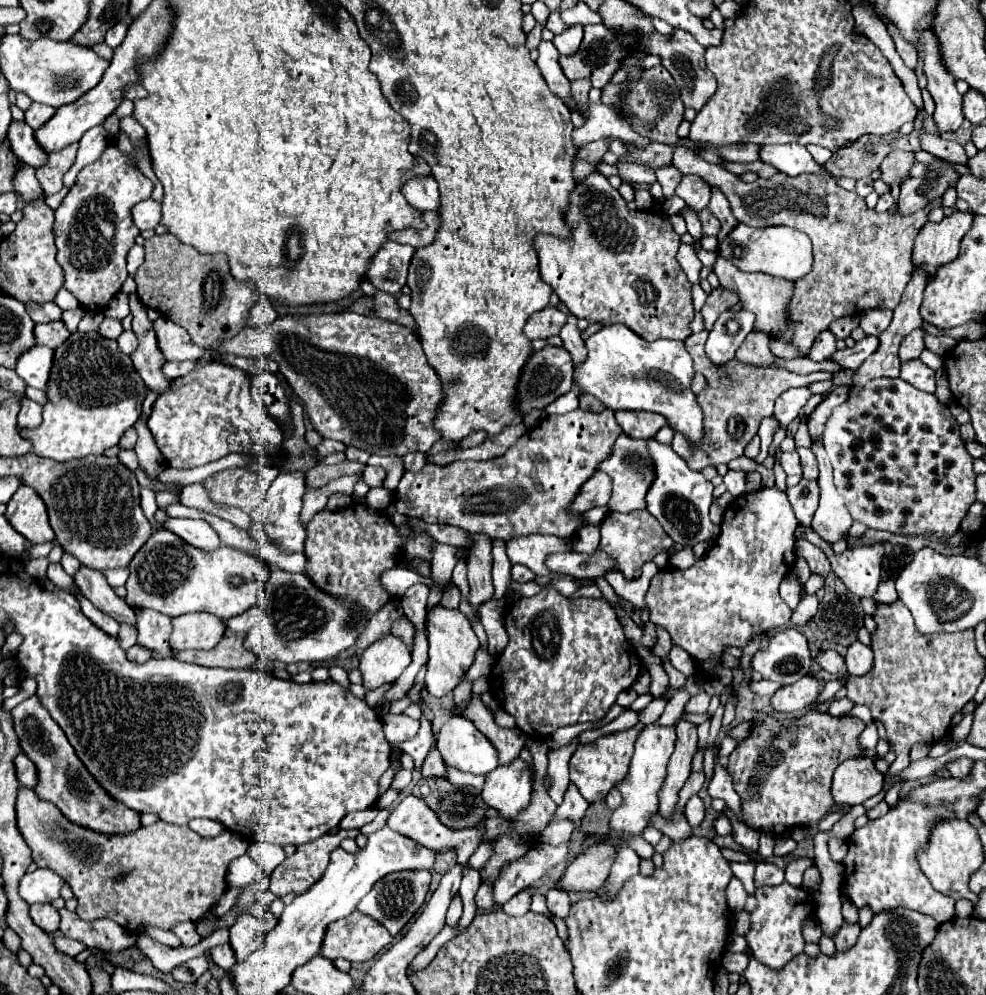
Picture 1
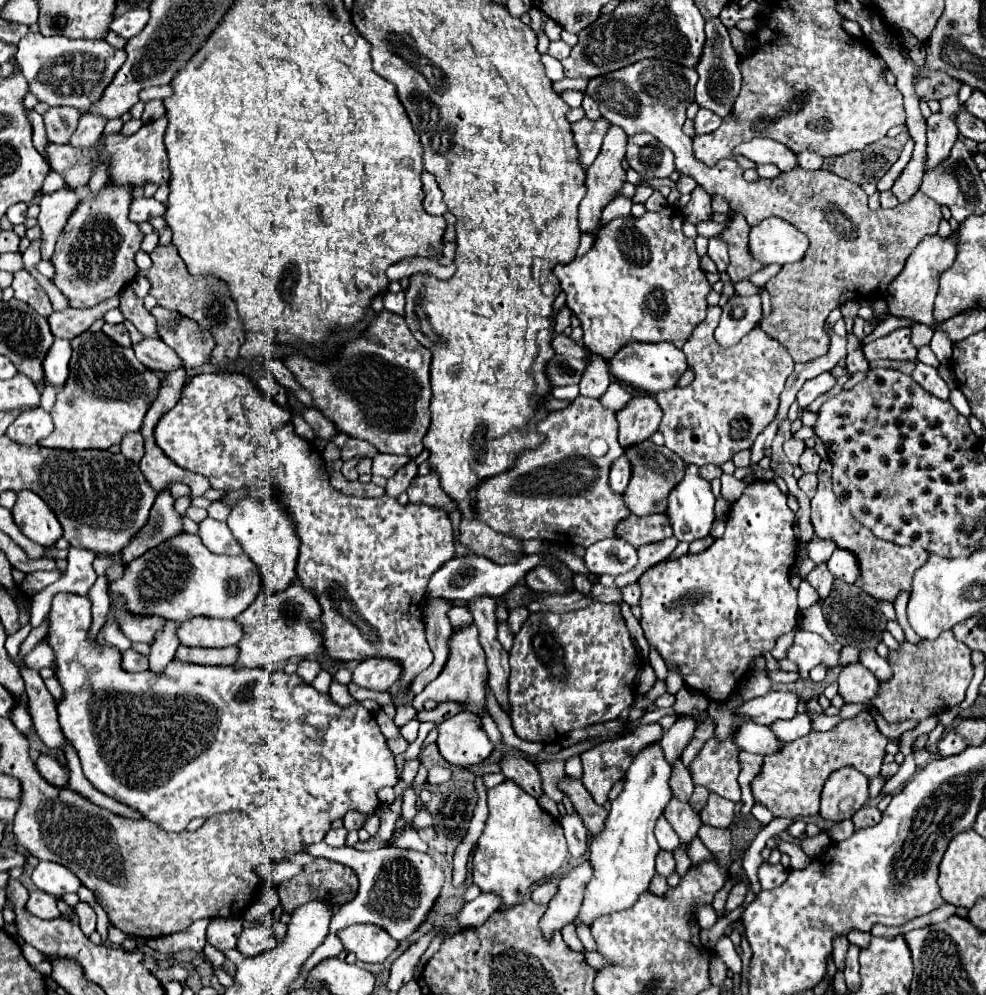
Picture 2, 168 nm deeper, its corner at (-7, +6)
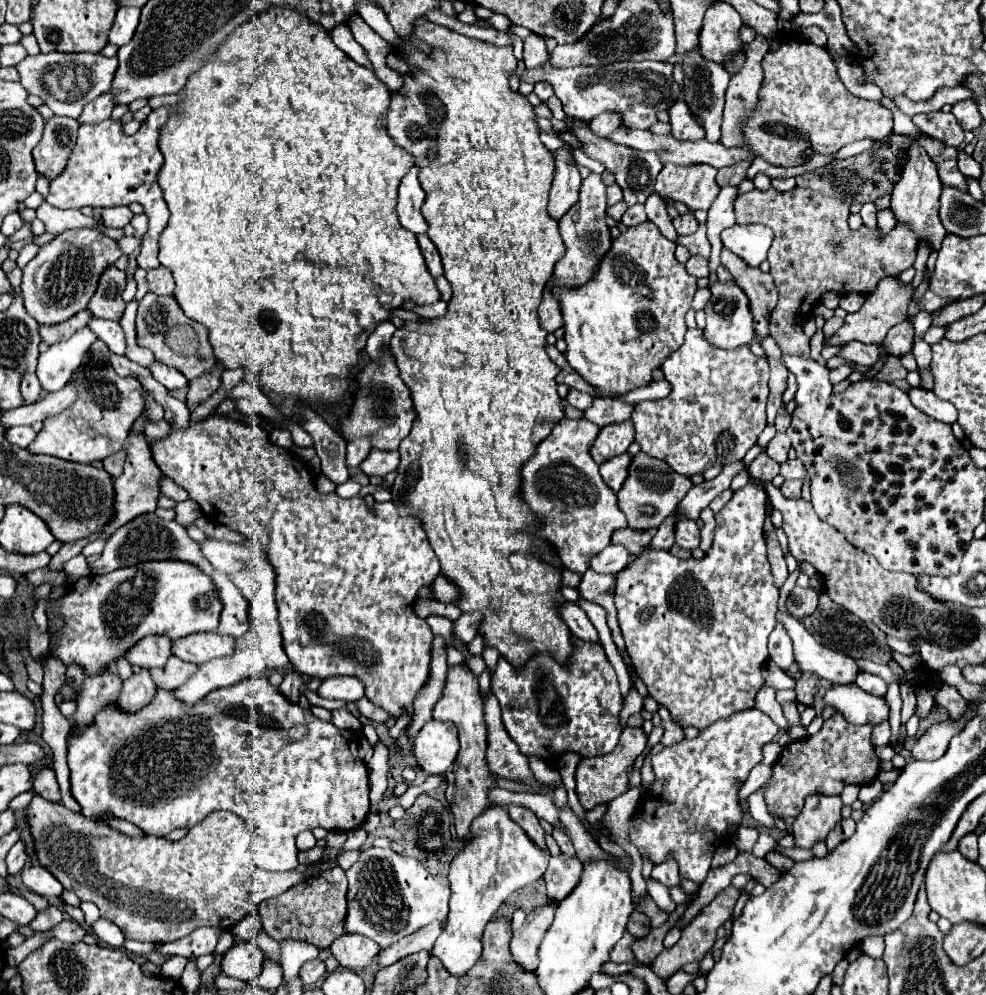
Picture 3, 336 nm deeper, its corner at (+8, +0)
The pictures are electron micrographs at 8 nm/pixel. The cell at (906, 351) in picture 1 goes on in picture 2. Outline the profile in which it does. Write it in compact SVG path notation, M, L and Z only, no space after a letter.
M897 328L887 336L877 338L875 342L863 346L863 352L867 354L867 360L915 360L917 350L911 344L911 330L909 328Z

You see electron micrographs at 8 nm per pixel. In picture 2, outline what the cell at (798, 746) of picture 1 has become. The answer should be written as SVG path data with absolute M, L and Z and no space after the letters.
M863 710L849 720L841 720L827 732L809 732L807 736L789 742L781 752L765 756L763 772L751 782L753 796L765 804L773 816L799 818L819 812L819 794L825 780L843 766L853 766L867 778L879 774L885 756L887 738L877 730L871 712Z

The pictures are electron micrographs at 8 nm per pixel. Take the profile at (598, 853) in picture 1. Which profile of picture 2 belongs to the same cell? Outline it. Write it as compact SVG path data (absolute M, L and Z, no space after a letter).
M583 860L565 878L559 880L559 892L551 898L547 912L539 922L545 940L551 940L551 936L555 932L561 932L563 926L573 924L583 902L585 886L591 880L591 876L593 876L591 864L589 860Z

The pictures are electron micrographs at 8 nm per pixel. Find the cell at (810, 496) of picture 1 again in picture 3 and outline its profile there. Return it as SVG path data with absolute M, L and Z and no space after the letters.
M786 480L782 486L780 486L782 494L786 498L800 498L800 492L802 492L802 480Z

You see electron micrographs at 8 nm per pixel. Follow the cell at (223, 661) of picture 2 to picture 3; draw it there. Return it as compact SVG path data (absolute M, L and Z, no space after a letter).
M170 656L170 660L166 662L166 666L162 668L152 668L152 680L158 688L166 688L166 690L174 690L178 686L182 686L192 674L196 674L198 666L192 662L184 662L176 656Z

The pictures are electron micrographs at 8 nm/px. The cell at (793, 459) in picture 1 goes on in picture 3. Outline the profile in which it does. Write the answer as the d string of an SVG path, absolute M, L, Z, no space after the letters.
M776 434L770 444L766 446L766 452L770 458L774 458L776 462L786 462L788 460L788 450L790 450L790 438L786 434Z

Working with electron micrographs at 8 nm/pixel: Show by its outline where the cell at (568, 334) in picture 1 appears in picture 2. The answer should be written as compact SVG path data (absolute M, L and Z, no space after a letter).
M589 352L589 364L587 370L581 378L581 396L589 396L589 398L601 398L609 386L609 366L597 356Z

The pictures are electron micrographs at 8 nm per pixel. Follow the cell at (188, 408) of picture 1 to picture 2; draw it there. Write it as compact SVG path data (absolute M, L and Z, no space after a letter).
M217 372L217 374L197 374L193 376L181 392L181 398L177 402L177 406L173 410L169 410L157 424L155 428L155 440L157 446L181 468L201 474L209 480L211 488L215 490L225 490L225 492L235 492L241 488L249 488L247 498L261 498L267 500L269 492L275 492L275 500L281 502L281 506L285 508L285 512L289 514L297 538L301 542L299 548L299 558L297 558L297 578L301 580L303 588L307 588L321 604L323 608L323 616L319 618L319 624L315 624L315 628L319 628L319 632L323 632L323 646L327 650L327 656L331 660L337 662L361 662L365 658L387 658L387 660L395 660L401 666L401 676L399 676L399 692L405 692L407 686L413 682L413 678L423 672L431 662L433 662L433 654L429 650L427 638L425 638L425 622L423 622L423 610L425 610L425 596L427 596L427 584L431 574L435 574L447 560L455 558L455 544L453 544L453 528L451 528L451 520L447 516L445 510L439 510L435 506L427 506L427 504L405 504L401 506L397 502L397 498L391 496L381 496L381 498L357 498L357 496L345 496L339 490L335 490L329 482L329 474L325 470L325 462L323 456L317 448L313 448L311 442L301 440L295 432L293 432L293 424L291 424L291 412L277 406L275 402L271 402L267 396L263 396L263 392L259 392L259 388L243 374L225 374L225 372Z

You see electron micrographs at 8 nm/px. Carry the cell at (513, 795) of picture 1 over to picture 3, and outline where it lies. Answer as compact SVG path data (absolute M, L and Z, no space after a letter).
M504 806L486 808L470 828L472 836L450 864L452 902L448 912L448 930L436 940L432 954L448 966L450 974L466 974L482 954L482 932L508 896L538 878L548 868L550 850L540 848L516 822Z

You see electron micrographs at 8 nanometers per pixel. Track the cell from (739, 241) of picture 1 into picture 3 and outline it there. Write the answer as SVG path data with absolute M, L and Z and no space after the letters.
M734 224L722 232L722 242L746 264L760 266L768 258L768 250L772 246L772 230L762 224Z

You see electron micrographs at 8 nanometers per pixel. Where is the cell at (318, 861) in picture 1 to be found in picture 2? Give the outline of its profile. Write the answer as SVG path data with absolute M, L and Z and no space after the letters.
M315 858L311 864L305 866L305 870L297 876L293 876L291 880L283 880L277 886L277 894L279 894L279 904L283 908L283 912L291 914L295 912L295 908L299 908L299 904L305 904L307 900L327 900L329 904L335 904L335 912L347 904L349 900L355 898L355 892L359 888L359 880L355 876L355 870L349 866L343 866L339 862L331 862L325 858Z

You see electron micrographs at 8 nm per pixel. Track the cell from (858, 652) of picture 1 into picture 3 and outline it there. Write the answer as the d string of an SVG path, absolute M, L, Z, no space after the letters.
M858 672L856 676L856 684L868 692L868 694L874 694L874 696L884 696L886 694L886 682L876 676L876 674L868 674L868 672Z

